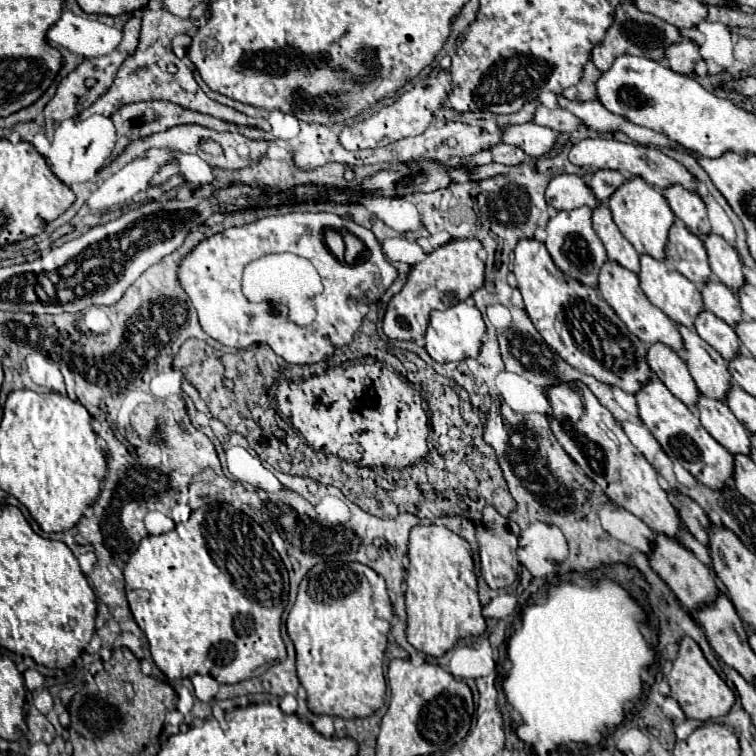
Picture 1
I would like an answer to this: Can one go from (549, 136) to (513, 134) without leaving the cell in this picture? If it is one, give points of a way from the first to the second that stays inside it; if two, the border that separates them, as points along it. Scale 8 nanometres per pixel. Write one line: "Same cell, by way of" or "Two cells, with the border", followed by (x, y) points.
Same cell, by way of (531, 133)

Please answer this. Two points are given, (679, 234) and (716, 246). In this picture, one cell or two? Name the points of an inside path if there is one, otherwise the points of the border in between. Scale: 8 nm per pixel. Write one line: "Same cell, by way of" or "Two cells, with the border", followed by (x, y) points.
Two cells, with the border (702, 239), (708, 254), (709, 266), (711, 267), (713, 278)

